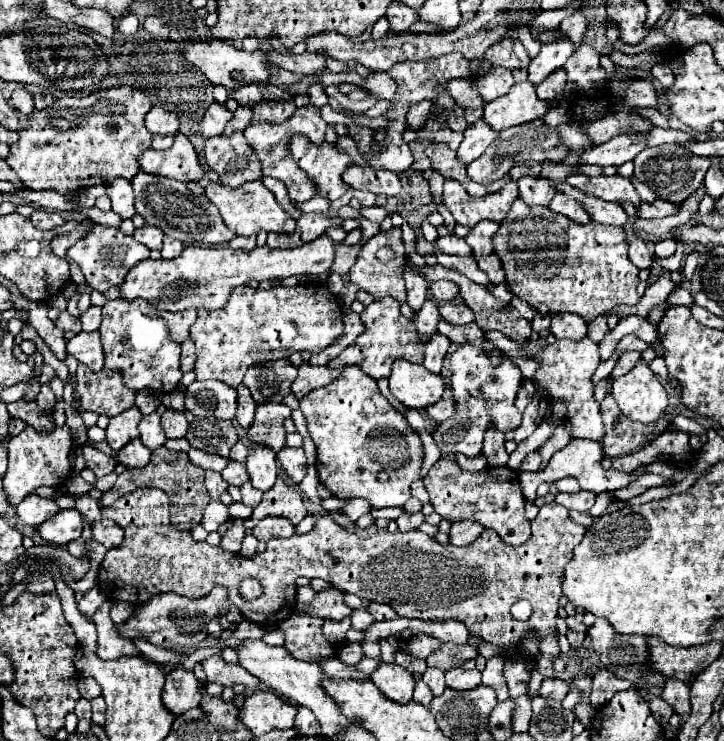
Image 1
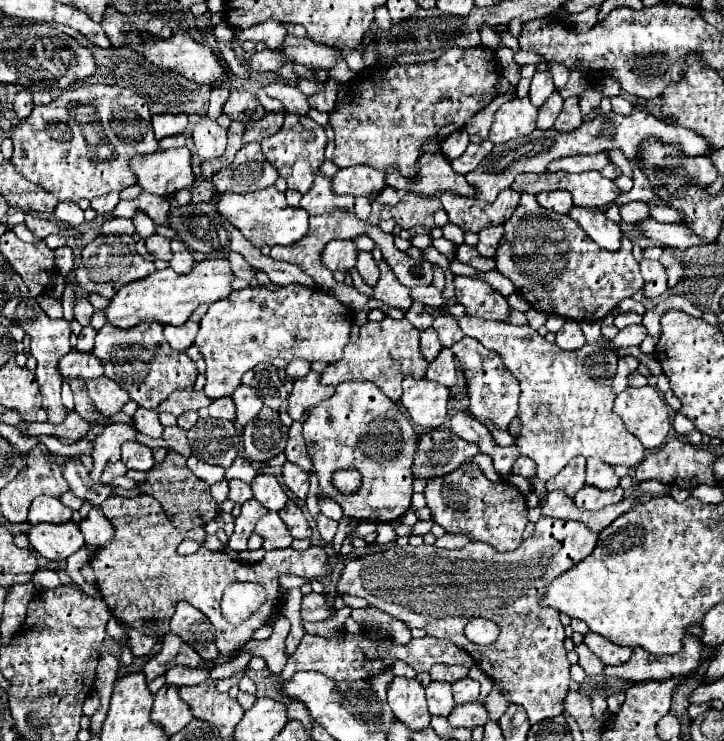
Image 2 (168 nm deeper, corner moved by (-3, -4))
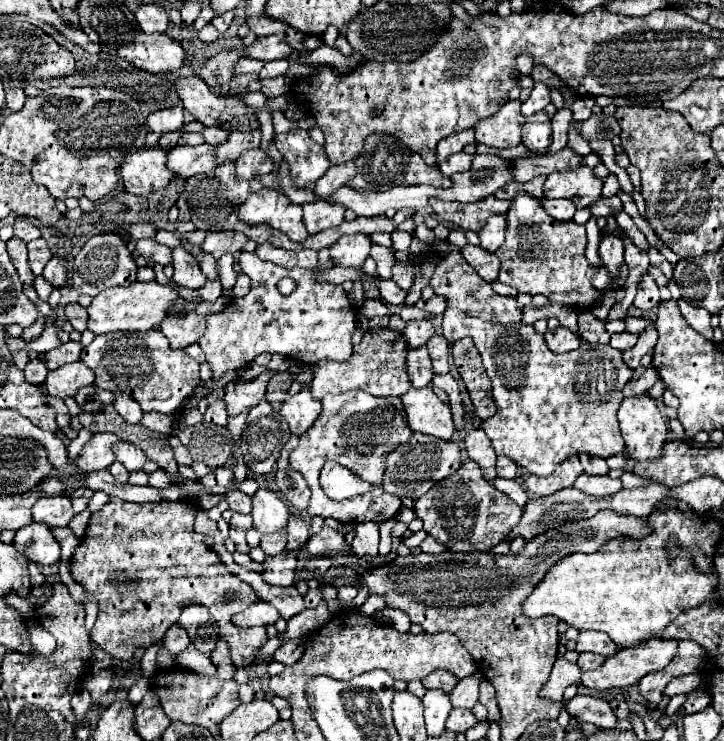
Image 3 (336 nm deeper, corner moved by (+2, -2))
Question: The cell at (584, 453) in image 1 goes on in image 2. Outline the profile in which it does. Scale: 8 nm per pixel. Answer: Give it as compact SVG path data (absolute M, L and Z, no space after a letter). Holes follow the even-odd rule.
M587 459L585 473L587 473L587 483L593 487L601 487L601 489L617 487L617 475L615 475L613 467L609 467L601 459Z

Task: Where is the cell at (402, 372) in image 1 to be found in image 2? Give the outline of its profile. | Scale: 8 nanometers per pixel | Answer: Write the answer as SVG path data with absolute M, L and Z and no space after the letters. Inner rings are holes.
M405 379L403 381L403 395L401 405L411 415L413 423L439 429L447 421L447 401L449 389L433 383L429 379Z

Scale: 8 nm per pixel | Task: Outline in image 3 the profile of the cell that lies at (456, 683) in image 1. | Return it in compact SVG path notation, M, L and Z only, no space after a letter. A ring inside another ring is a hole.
M478 671L460 679L458 685L454 687L454 691L450 693L450 701L452 707L462 707L462 709L472 709L478 701L478 687L480 687L480 675Z

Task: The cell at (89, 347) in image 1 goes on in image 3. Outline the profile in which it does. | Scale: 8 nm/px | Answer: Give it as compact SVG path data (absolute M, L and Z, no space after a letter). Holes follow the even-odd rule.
M82 361L66 363L60 369L48 371L48 377L44 381L48 393L62 399L68 395L74 395L80 387L92 385L92 383L94 383L94 373Z

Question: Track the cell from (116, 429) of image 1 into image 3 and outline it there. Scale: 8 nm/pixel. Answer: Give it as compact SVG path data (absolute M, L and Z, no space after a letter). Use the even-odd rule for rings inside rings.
M94 433L92 439L84 445L80 457L76 459L76 467L82 473L92 473L100 469L108 469L114 463L112 445L118 443L120 437L114 433Z

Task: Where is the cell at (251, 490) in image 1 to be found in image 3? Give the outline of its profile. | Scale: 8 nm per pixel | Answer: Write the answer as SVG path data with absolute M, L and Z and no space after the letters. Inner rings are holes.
M234 513L229 522L229 537L236 545L238 553L248 553L250 547L246 545L246 531L252 527L252 515L244 515L244 513Z

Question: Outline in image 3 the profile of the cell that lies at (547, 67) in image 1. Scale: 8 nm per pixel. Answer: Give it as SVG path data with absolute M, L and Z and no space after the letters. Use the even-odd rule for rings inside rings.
M536 81L530 97L522 103L522 115L526 115L526 117L534 115L534 113L542 111L548 103L550 103L550 89L542 81Z

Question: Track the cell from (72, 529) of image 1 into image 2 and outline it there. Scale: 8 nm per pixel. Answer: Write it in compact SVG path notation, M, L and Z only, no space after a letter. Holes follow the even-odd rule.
M73 521L63 525L31 525L27 531L27 539L29 547L49 561L65 561L71 553L85 545L83 535Z

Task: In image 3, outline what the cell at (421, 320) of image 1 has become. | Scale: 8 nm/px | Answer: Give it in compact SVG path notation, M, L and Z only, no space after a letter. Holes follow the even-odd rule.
M422 345L420 349L410 349L406 361L408 361L408 375L412 381L412 387L416 387L416 389L426 387L434 375L432 373L432 359L428 357L426 345Z

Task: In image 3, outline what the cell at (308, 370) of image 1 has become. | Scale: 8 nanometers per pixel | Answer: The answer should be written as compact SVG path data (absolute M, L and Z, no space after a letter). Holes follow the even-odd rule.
M304 383L300 391L292 395L288 401L284 401L280 407L280 415L288 421L290 431L296 435L302 435L316 421L320 411L322 411L322 403L312 397L310 387Z

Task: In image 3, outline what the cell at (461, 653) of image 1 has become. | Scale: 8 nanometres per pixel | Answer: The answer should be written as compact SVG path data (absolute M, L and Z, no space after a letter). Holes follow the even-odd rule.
M438 669L436 673L422 679L422 685L426 689L442 689L444 693L450 693L456 687L456 683L458 683L458 679L452 677L452 673L448 673L444 669Z

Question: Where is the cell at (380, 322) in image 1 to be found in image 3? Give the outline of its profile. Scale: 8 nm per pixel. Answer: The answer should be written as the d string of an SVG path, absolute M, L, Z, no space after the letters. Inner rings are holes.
M370 329L364 333L362 341L354 345L354 353L348 361L320 361L314 365L312 397L322 399L326 393L344 393L350 389L362 389L376 397L398 397L404 395L412 385L408 381L408 369L404 357L408 353L408 343L402 333L394 329Z

